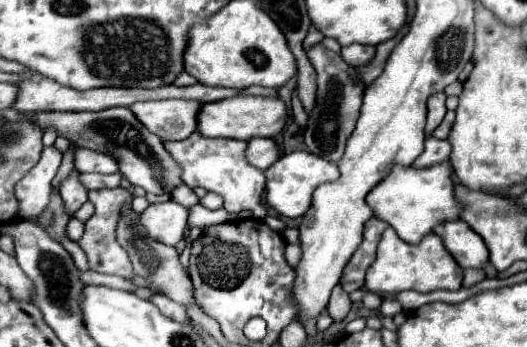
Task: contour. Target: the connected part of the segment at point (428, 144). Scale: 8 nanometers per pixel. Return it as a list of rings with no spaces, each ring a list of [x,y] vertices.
[[[428,136],[424,142],[424,152],[412,162],[414,168],[426,168],[426,166],[434,166],[438,162],[446,162],[450,156],[452,146],[448,144],[448,140],[438,140]]]

